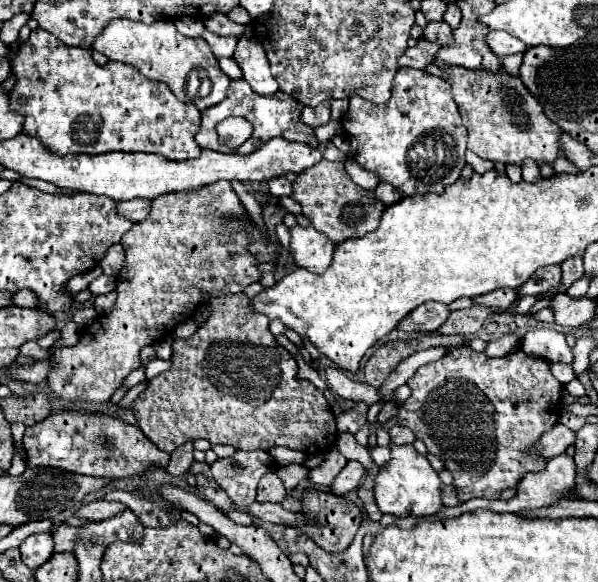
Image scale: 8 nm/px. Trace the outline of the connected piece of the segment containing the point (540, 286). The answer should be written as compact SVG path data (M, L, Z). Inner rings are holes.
M550 265L539 268L534 275L519 289L519 299L515 300L512 307L515 308L525 295L537 295L545 293L553 287L557 287L561 280L560 265Z

